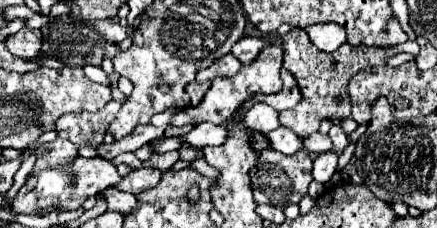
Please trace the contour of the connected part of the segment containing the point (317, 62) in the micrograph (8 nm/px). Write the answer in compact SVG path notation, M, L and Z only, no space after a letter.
M291 28L291 32L287 36L283 36L281 40L283 40L283 68L289 70L293 74L293 78L297 80L299 90L301 90L301 102L297 104L295 110L281 112L279 122L283 126L291 128L301 140L305 140L307 136L317 132L321 120L325 120L325 118L349 118L351 116L347 84L359 70L363 70L367 66L387 64L387 60L393 54L407 52L417 56L421 50L417 42L407 40L404 44L383 46L383 48L373 48L373 46L371 48L369 46L353 48L349 44L343 44L339 50L327 54L327 52L317 50L315 44L309 40L307 32L301 28Z

